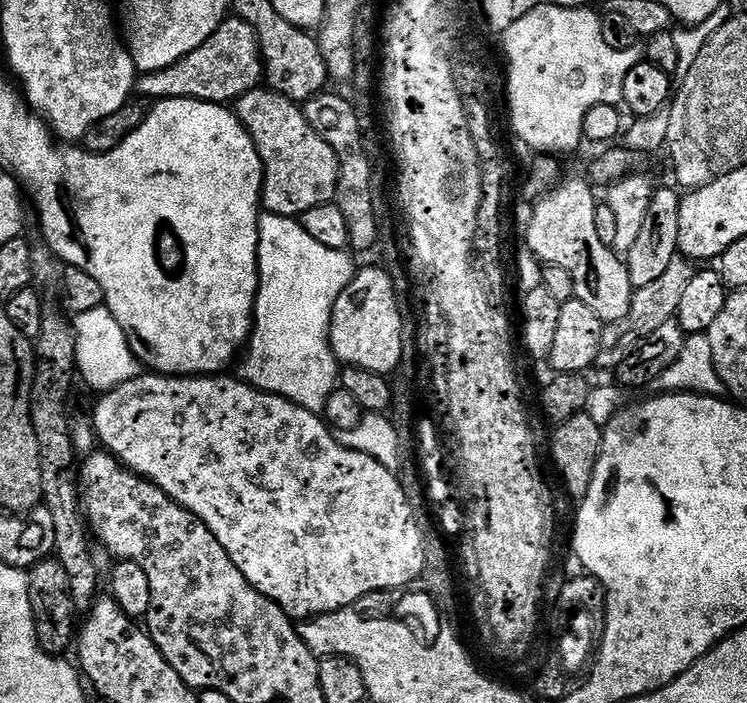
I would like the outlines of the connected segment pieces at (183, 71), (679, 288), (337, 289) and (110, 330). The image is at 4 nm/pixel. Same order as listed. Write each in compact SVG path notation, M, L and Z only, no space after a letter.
M232 14L221 22L218 30L214 30L214 34L210 34L202 46L198 46L198 50L183 56L174 62L174 66L143 73L138 80L138 92L152 102L205 100L211 104L227 105L253 88L261 87L263 80L264 58L260 55L260 39L246 21Z
M678 254L674 258L674 262L670 262L670 266L667 267L666 271L656 281L650 282L650 286L635 289L632 293L630 310L626 314L626 318L618 318L618 322L605 324L604 333L602 334L602 346L598 350L595 367L597 369L609 368L609 370L619 368L620 364L626 362L626 358L630 358L633 350L647 336L654 334L654 330L658 330L658 326L662 326L662 322L675 320L676 311L682 302L682 293L685 292L690 278L696 276L697 271L697 265L693 261Z
M273 212L261 215L258 226L260 281L256 305L252 311L252 334L243 353L244 365L238 372L239 379L260 392L281 396L303 408L323 409L325 400L332 397L334 385L339 381L342 371L335 354L328 347L328 331L334 302L338 302L338 294L346 290L354 275L351 258L347 251L330 250L330 246L322 246L316 239L310 238L310 234L302 230L299 219Z
M106 307L98 310L86 310L86 314L74 317L76 330L76 371L79 379L84 379L96 394L111 392L120 384L130 382L141 375L142 365L132 353L132 344L124 327L110 314Z

